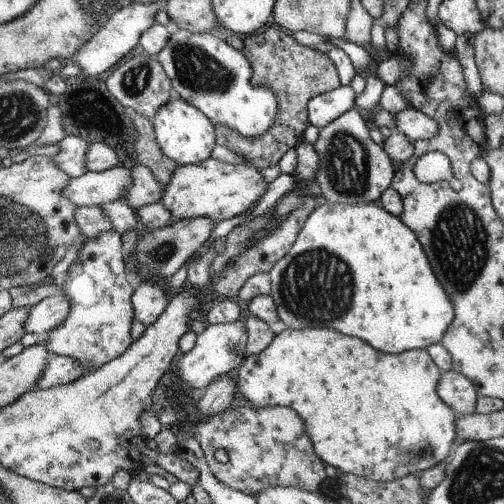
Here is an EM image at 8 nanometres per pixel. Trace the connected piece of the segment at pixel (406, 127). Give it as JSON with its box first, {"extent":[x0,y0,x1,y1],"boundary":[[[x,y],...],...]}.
{"extent":[392,107,438,143],"boundary":[[[406,107],[392,116],[395,120],[394,129],[398,130],[400,134],[404,134],[412,143],[424,139],[430,140],[438,134],[436,120],[412,107]]]}

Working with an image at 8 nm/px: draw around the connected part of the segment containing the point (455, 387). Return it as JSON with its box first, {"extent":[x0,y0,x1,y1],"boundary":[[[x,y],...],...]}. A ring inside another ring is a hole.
{"extent":[438,371,477,416],"boundary":[[[441,371],[438,380],[438,396],[455,412],[455,416],[476,413],[477,392],[471,380],[462,376],[459,372]]]}

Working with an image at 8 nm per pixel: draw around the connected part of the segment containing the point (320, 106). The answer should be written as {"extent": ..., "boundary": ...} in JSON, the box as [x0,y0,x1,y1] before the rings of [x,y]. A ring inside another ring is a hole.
{"extent":[308,85,356,129],"boundary":[[[340,85],[340,88],[320,93],[308,103],[308,116],[311,124],[319,129],[328,126],[336,118],[348,112],[356,102],[356,94],[350,86]]]}

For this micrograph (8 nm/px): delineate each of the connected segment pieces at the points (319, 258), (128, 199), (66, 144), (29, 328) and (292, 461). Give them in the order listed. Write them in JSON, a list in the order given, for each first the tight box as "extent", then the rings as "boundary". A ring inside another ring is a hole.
[{"extent":[269,202,454,354],"boundary":[[[328,202],[316,207],[294,246],[269,274],[270,295],[276,303],[279,319],[287,328],[332,328],[368,340],[368,344],[388,354],[426,349],[441,342],[454,320],[454,304],[438,282],[415,232],[379,202],[353,205]]]},{"extent":[124,164,163,210],"boundary":[[[141,164],[130,169],[131,183],[125,190],[124,202],[134,210],[153,203],[161,202],[163,188],[152,172]]]},{"extent":[51,135,89,179],"boundary":[[[67,135],[57,145],[60,147],[60,152],[51,160],[62,173],[74,179],[88,172],[85,166],[85,153],[89,146],[82,138]]]},{"extent":[23,292,69,337],"boundary":[[[61,292],[44,298],[28,312],[27,322],[23,325],[26,333],[37,333],[44,337],[54,328],[64,323],[69,312],[69,303]]]},{"extent":[186,403,328,498],"boundary":[[[248,403],[202,419],[192,411],[187,414],[186,421],[192,425],[191,432],[198,440],[214,478],[224,486],[254,498],[272,486],[319,491],[328,477],[326,462],[318,453],[312,452],[304,424],[292,410],[286,406],[258,409]],[[220,449],[228,455],[228,462],[219,462],[215,458],[215,452]]]}]

